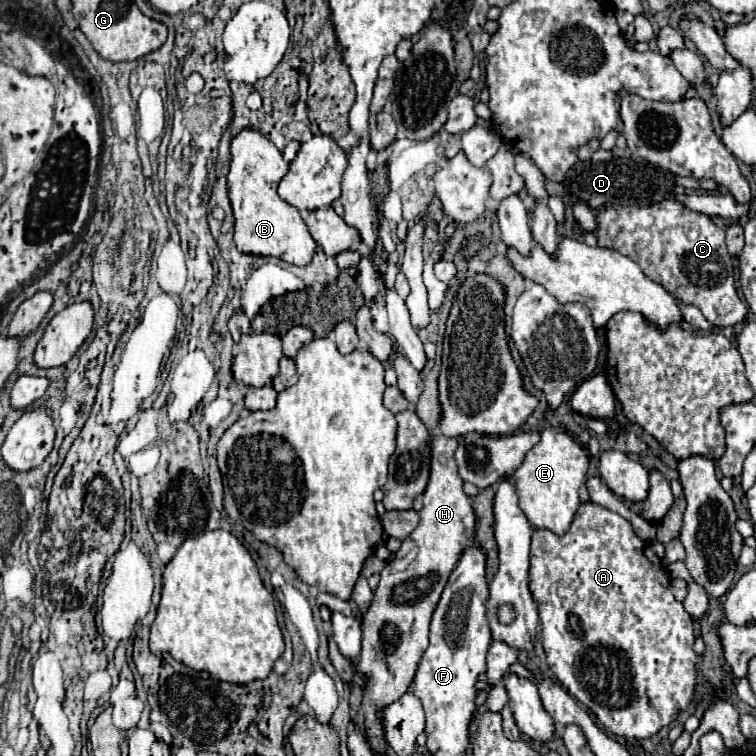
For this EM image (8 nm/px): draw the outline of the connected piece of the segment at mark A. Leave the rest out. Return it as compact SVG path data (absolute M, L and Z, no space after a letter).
M580 503L574 521L570 523L570 529L564 535L556 535L548 529L536 529L532 535L532 551L530 551L530 589L534 593L534 599L538 601L540 619L542 619L542 633L544 633L544 651L548 667L554 671L562 687L574 695L580 703L584 703L602 723L602 727L608 733L614 733L624 739L648 739L654 737L662 727L668 727L674 719L678 719L680 711L690 707L694 699L694 691L698 685L698 671L696 663L698 657L692 651L694 647L694 633L692 633L692 617L684 611L682 603L674 599L670 593L668 579L662 581L662 561L660 557L650 549L648 543L644 543L632 529L632 525L620 517L618 513L612 513L596 503Z

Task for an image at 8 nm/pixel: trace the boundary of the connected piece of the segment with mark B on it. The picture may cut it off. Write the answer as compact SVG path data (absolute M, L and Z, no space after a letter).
M242 129L230 145L232 163L228 171L228 197L234 211L234 243L238 251L250 255L278 257L294 265L308 265L316 251L306 223L296 207L290 207L276 193L280 179L288 171L288 163L276 145L258 129Z

